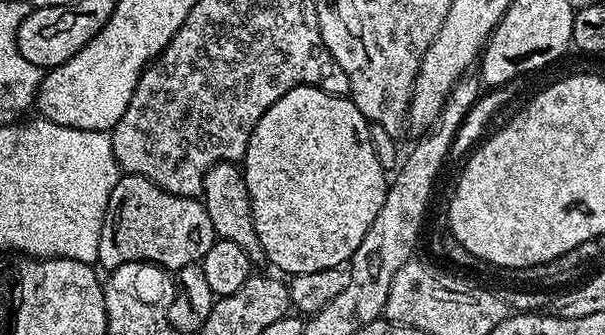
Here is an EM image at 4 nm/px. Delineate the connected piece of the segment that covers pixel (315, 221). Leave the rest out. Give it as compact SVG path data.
M301 84L299 88L288 90L256 122L256 130L252 130L248 150L244 157L244 175L248 194L252 202L252 214L254 215L254 225L256 226L256 238L260 238L263 257L271 260L277 271L290 276L299 276L300 274L312 274L312 270L328 270L332 266L343 266L354 257L354 252L364 242L364 234L376 222L376 214L380 214L380 206L384 206L386 189L388 187L387 169L380 166L380 158L376 158L376 150L372 150L372 138L370 137L370 124L364 114L355 106L354 101L346 96L333 96L319 88L312 88L308 84Z

